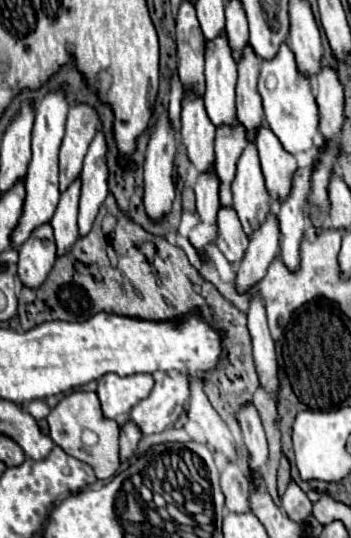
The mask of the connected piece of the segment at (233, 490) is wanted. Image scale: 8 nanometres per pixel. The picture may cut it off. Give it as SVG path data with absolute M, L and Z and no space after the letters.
M226 463L224 471L220 475L220 485L222 485L222 493L226 497L228 511L236 511L236 513L250 511L248 481L246 481L240 465Z

